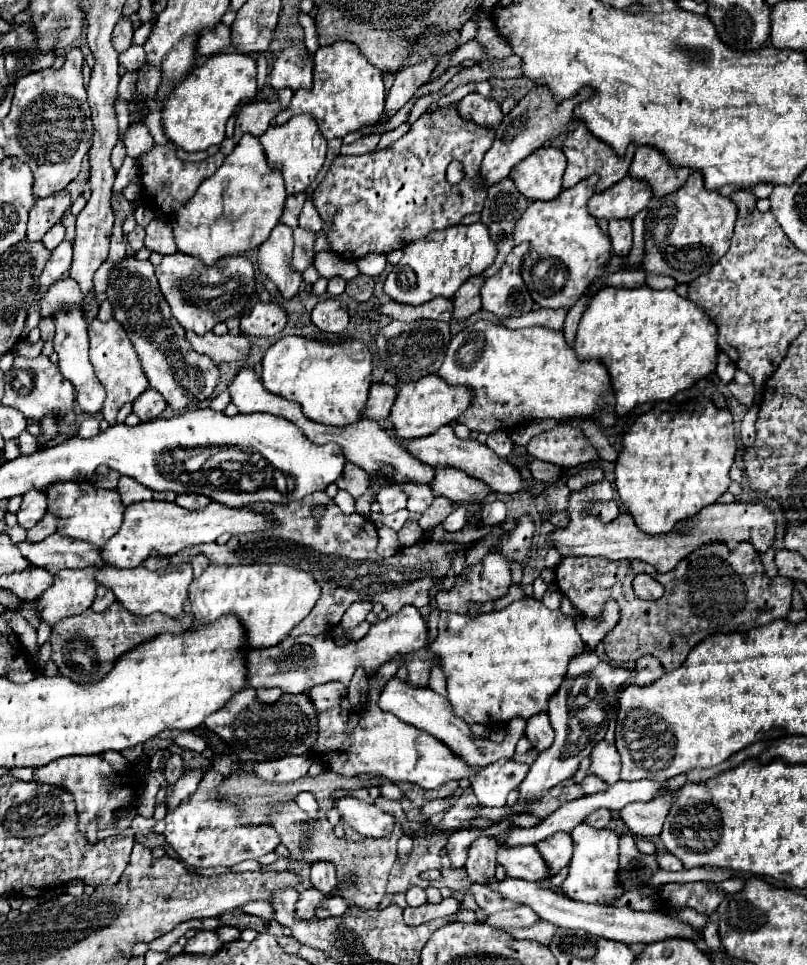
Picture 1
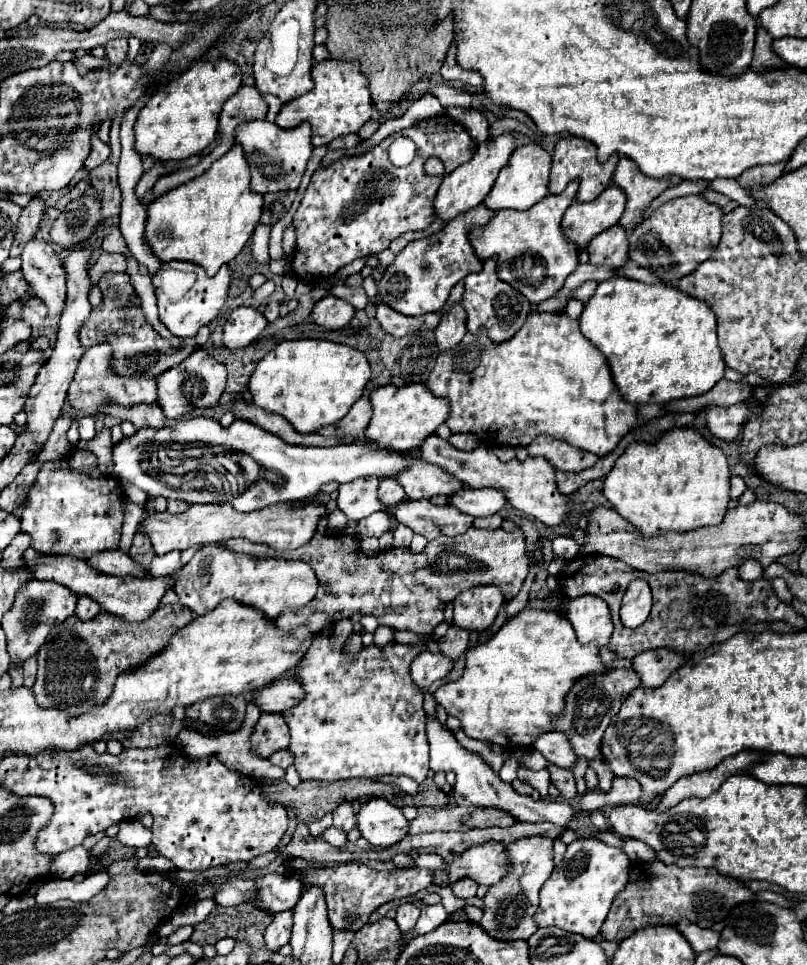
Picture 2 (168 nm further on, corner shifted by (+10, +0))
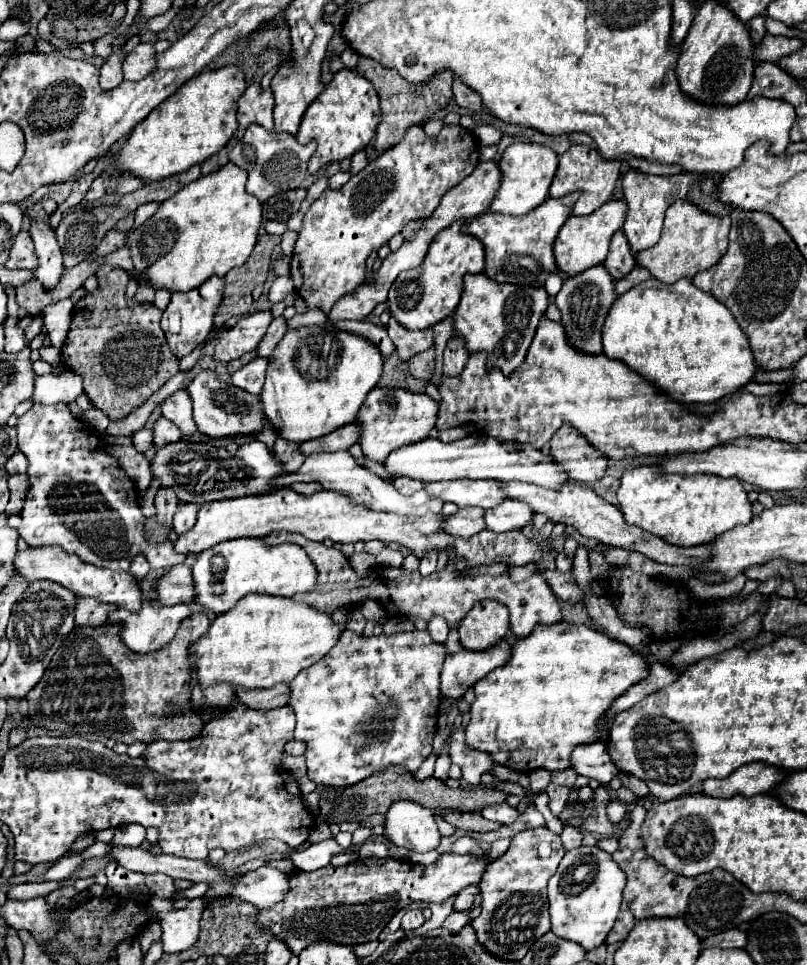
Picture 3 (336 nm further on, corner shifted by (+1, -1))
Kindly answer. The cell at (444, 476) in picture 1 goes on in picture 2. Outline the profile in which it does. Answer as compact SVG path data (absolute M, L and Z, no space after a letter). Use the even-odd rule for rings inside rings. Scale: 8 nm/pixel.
M468 486L458 494L454 494L450 502L458 510L474 518L486 518L486 516L498 514L506 506L506 498L504 494L500 494L500 490L488 490L488 488L474 490Z

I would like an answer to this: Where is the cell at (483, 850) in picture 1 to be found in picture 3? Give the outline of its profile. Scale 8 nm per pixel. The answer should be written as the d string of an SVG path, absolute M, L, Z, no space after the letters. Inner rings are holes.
M465 887L463 891L459 891L459 895L455 899L455 911L471 909L477 895L479 895L479 887Z

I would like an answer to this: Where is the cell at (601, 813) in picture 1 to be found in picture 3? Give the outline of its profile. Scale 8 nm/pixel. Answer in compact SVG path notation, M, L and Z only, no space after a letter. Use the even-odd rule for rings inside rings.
M495 803L495 805L487 805L481 815L489 821L497 821L497 823L503 823L503 825L509 825L513 823L517 817L519 817L519 811L515 807L511 807L509 803Z

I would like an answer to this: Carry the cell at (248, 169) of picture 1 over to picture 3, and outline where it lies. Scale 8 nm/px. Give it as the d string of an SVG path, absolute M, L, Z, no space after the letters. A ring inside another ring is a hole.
M227 163L219 171L203 175L197 181L181 187L181 191L163 201L157 213L127 239L135 269L141 271L155 289L163 287L169 291L187 291L201 285L211 275L223 277L229 269L241 267L251 255L259 237L259 227L263 223L261 203L257 197L245 191L245 181L247 171L239 169L235 163Z

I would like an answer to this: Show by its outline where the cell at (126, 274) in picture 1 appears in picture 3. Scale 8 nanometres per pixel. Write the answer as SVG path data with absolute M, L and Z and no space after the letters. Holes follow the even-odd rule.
M201 369L197 377L187 385L187 393L193 401L193 419L199 431L209 437L227 437L227 435L253 435L259 437L273 451L275 429L265 423L265 413L261 411L259 395L251 395L235 385L221 381L215 371Z

